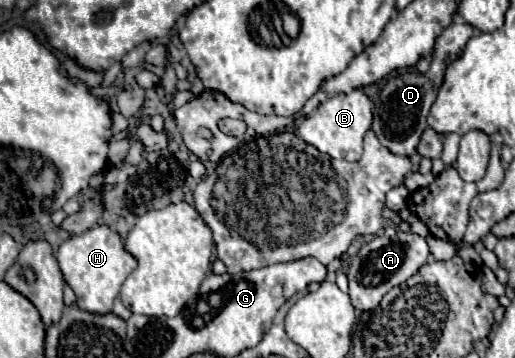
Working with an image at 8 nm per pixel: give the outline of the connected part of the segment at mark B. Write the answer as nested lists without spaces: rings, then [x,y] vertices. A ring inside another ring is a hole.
[[[356,88],[348,94],[336,94],[322,102],[314,110],[314,114],[306,116],[298,124],[296,136],[332,158],[356,162],[362,156],[362,138],[370,130],[370,126],[372,126],[372,102],[360,88]]]

